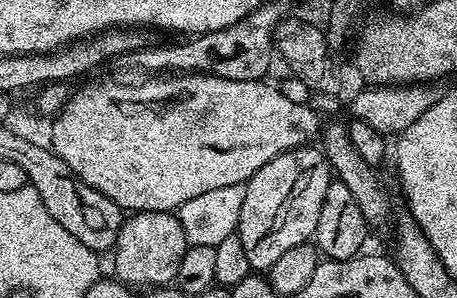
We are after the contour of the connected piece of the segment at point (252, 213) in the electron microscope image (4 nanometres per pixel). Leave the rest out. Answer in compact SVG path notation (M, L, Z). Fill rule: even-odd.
M313 145L298 146L295 150L289 150L268 160L268 164L260 168L260 172L250 177L250 181L245 183L244 208L240 208L240 220L236 233L240 244L244 244L244 252L248 255L251 271L269 271L270 266L276 264L280 256L284 256L284 252L296 248L296 244L304 244L313 239L316 220L320 220L320 208L324 208L324 196L328 192L331 181L330 163L327 162L322 150Z

